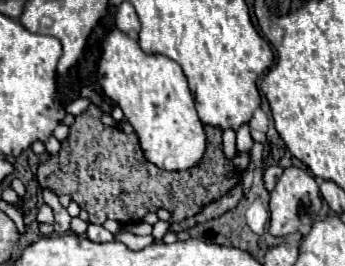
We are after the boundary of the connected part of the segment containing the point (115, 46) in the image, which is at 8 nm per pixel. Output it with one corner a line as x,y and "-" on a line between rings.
112,30
104,40
102,58
98,64
98,82
104,90
104,94
108,98
112,98
122,108
124,118
132,124
134,132
140,138
140,148
142,148
148,162
152,162
154,166
168,170
168,172
190,170
200,162
200,158
204,154
204,142
206,142
204,126
196,114
194,100
192,100
192,94
186,84
186,76
174,60
160,56
160,54
148,56
140,50
136,40
122,34
120,30

